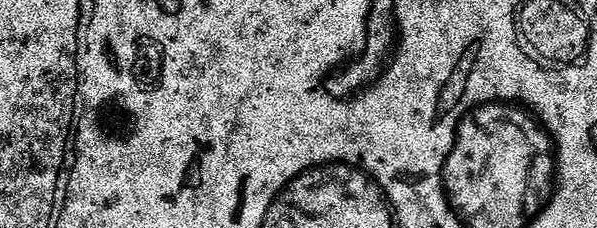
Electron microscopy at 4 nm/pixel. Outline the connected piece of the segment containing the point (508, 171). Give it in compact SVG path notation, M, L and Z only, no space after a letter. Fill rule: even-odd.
M494 102L472 110L461 120L455 148L464 151L469 159L469 181L475 186L551 186L555 183L555 143L538 118L521 106Z

